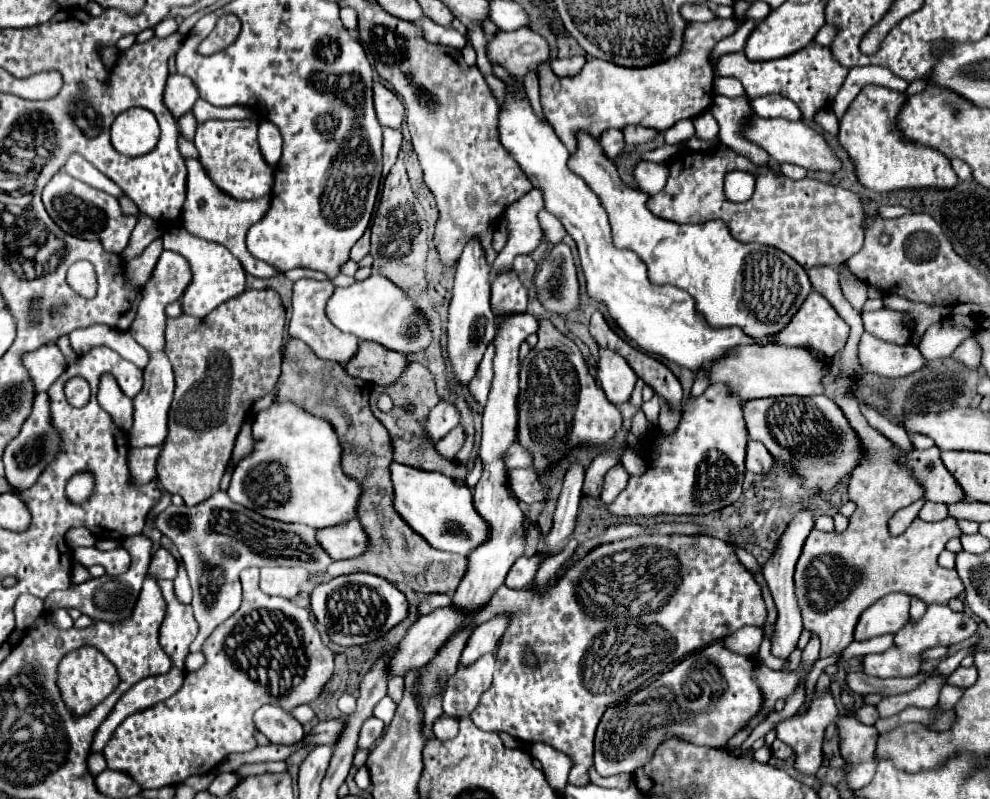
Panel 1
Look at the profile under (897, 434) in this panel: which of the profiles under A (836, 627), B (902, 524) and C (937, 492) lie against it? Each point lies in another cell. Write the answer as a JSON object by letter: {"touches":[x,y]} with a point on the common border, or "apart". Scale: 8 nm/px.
{"A":{"touches":[874,427]},"B":"apart","C":{"touches":[907,452]}}

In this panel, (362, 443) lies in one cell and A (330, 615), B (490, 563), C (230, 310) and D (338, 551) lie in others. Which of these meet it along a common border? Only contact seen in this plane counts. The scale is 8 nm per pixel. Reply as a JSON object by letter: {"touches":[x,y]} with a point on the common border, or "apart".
{"A":{"touches":[365,572]},"B":{"touches":[462,576]},"C":{"touches":[280,368]},"D":{"touches":[368,544]}}

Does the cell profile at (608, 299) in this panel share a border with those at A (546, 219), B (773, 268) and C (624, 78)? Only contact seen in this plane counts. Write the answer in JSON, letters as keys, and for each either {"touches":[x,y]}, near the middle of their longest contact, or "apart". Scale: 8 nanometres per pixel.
{"A":{"touches":[557,218]},"B":{"touches":[645,263]},"C":{"touches":[558,138]}}

